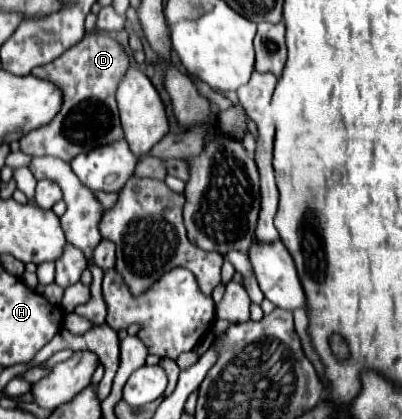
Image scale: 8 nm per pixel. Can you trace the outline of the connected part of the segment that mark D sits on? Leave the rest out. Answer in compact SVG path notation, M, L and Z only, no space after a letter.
M94 30L50 64L34 68L34 76L54 82L64 92L64 106L54 122L26 134L20 140L22 152L28 152L30 156L48 154L70 163L78 154L122 140L124 130L120 126L114 94L128 64L128 54L120 42L104 30Z

